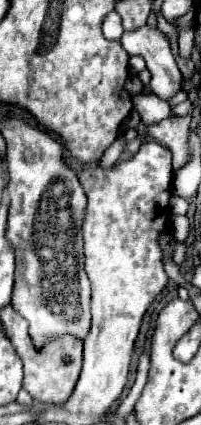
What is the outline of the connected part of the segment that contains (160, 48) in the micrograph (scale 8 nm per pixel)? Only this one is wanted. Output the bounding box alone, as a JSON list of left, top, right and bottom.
[121,25,181,99]

